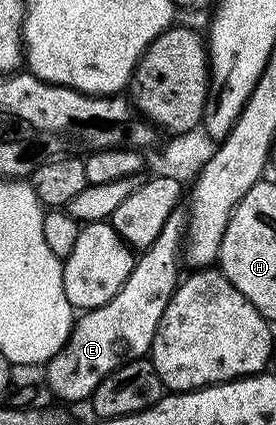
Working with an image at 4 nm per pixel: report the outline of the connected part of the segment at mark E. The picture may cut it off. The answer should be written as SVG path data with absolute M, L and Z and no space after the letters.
M178 207L170 213L161 234L150 248L143 250L135 260L118 293L108 303L85 310L75 320L67 344L44 367L46 383L58 398L85 402L110 371L116 370L124 361L139 360L149 354L154 332L180 282L178 263L186 232L187 212Z

